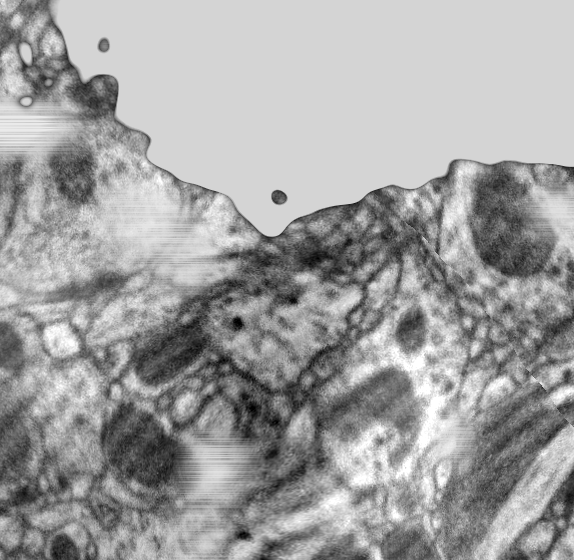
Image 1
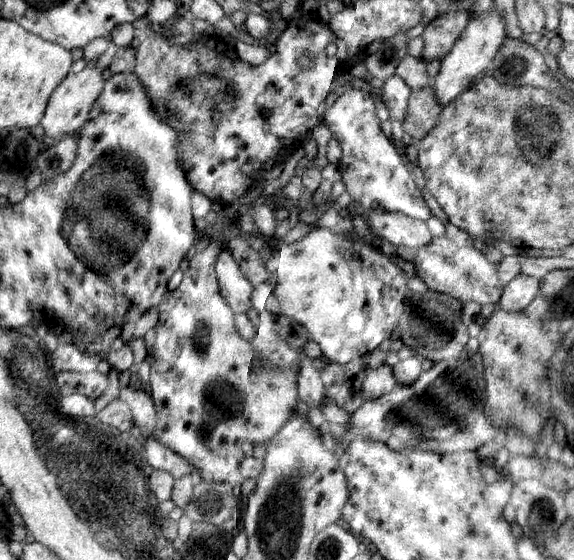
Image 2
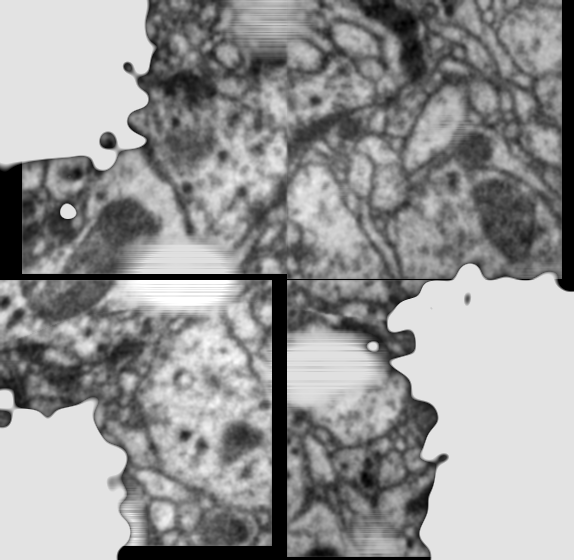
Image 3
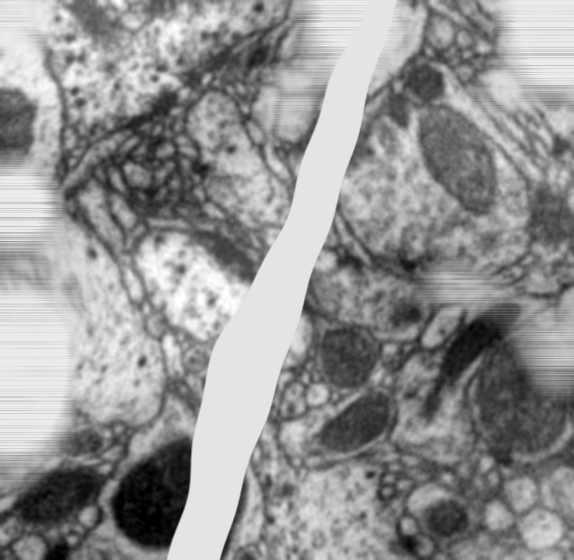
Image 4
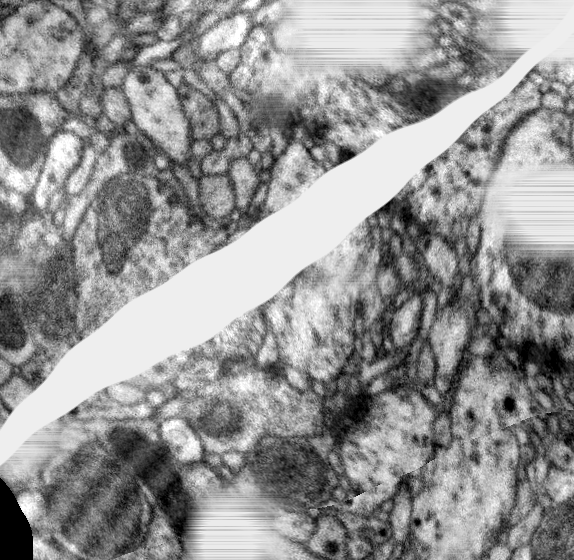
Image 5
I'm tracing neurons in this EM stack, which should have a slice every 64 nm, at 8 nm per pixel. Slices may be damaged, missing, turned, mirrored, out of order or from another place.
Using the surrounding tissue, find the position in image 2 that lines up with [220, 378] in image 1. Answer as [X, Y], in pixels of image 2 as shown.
[388, 355]

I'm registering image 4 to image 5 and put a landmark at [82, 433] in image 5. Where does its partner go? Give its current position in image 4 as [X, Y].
[539, 310]

